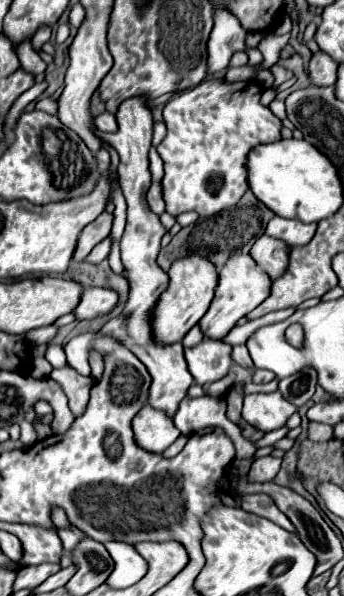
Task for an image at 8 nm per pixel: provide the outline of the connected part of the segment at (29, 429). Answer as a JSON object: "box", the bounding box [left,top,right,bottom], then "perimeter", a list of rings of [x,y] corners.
{"box":[20,422,36,446],"perimeter":[[[20,422],[20,428],[22,428],[22,432],[20,432],[20,442],[22,442],[22,444],[28,444],[28,446],[32,446],[32,444],[36,442],[34,426],[32,426],[30,422]]]}

